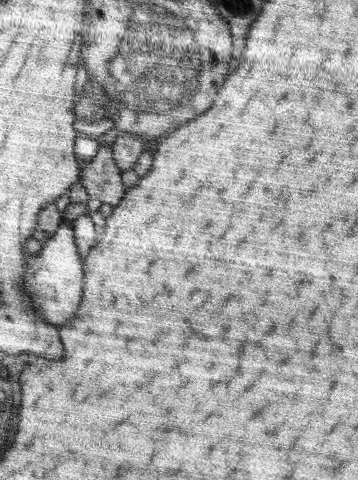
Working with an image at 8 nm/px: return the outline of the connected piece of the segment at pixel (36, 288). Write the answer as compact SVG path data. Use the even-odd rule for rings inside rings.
M62 219L50 240L47 240L42 249L29 260L28 271L23 275L20 290L24 290L26 302L32 304L39 318L55 326L61 326L75 316L81 302L83 263L75 244L71 222Z

